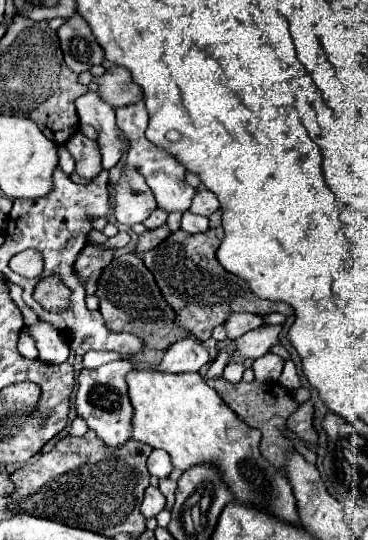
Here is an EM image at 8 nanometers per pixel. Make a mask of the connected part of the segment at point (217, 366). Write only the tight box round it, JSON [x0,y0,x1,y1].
[204,352,228,380]

